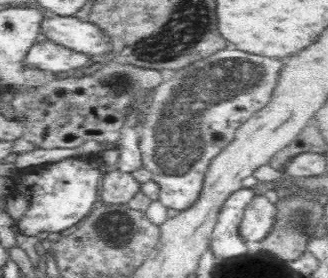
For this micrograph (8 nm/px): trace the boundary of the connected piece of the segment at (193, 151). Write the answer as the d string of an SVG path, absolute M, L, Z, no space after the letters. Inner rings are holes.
M226 46L206 56L206 64L195 61L191 66L175 71L174 76L154 92L145 124L140 129L139 150L143 167L152 172L151 179L161 188L158 200L167 209L182 212L191 208L202 192L211 160L228 148L238 134L220 130L232 126L241 128L244 121L267 104L266 100L252 100L252 90L260 86L264 76L260 60L260 55ZM198 120L202 126L210 128L200 130L200 124L196 124Z

